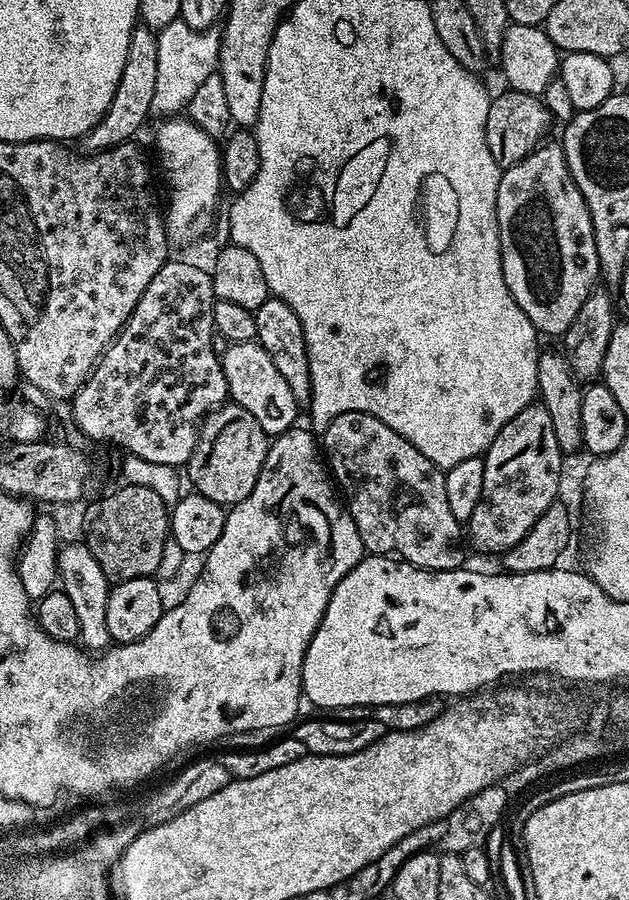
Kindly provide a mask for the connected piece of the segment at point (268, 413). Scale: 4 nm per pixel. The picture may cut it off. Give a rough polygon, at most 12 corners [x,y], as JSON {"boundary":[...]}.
{"boundary":[[252,339],[228,344],[228,395],[266,437],[292,407]]}

